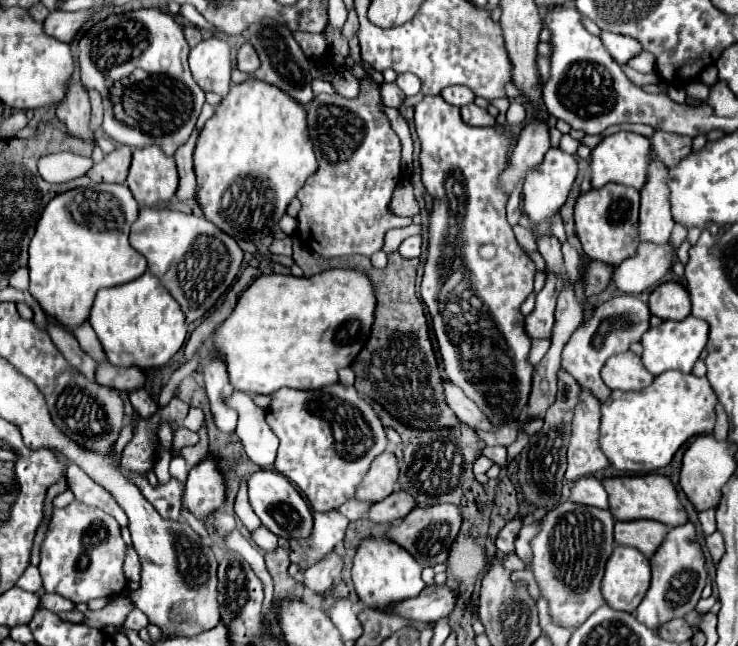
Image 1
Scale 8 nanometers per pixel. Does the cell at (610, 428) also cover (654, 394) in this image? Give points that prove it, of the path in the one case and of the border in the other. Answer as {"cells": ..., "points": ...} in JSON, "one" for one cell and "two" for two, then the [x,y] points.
{"cells":"one","points":[[612,416]]}

